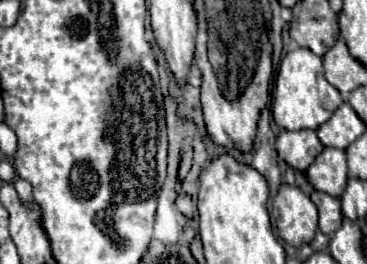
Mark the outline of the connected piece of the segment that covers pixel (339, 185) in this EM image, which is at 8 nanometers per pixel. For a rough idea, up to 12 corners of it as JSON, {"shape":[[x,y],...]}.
{"shape":[[324,148],[306,170],[314,190],[340,198],[346,152]]}

